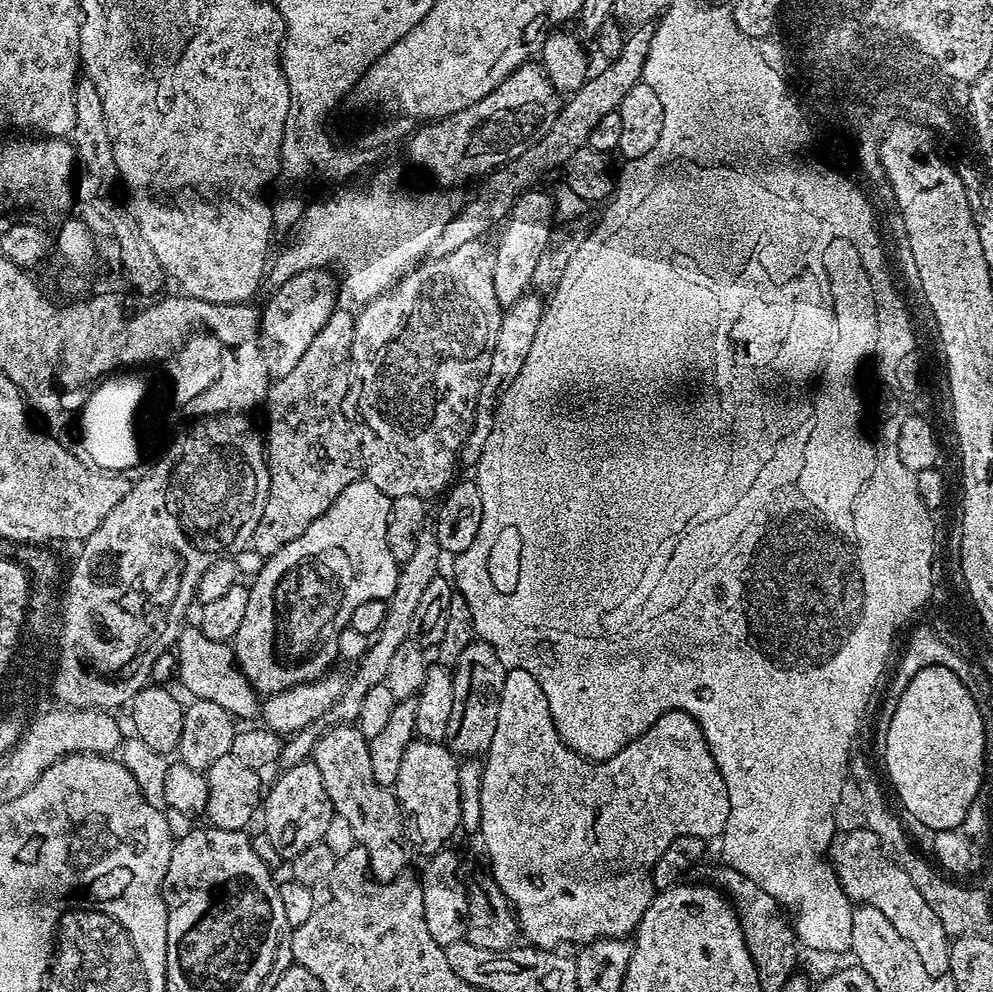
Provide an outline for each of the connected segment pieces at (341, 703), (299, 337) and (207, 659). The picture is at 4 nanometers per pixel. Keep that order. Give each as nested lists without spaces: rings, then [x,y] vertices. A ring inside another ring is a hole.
[[[425,526],[418,534],[418,546],[414,546],[414,555],[411,556],[410,562],[406,562],[401,567],[394,594],[387,600],[384,624],[369,643],[368,651],[355,665],[356,673],[352,677],[350,675],[347,677],[342,698],[338,698],[338,702],[331,710],[330,716],[331,719],[334,718],[333,721],[359,721],[362,702],[365,701],[368,691],[387,681],[390,657],[398,651],[398,646],[402,646],[409,639],[413,631],[414,610],[418,610],[418,602],[422,599],[426,586],[430,586],[430,578],[434,578],[441,571],[440,559],[442,559],[442,553],[436,533],[431,527]]]
[[[307,268],[294,274],[294,278],[282,282],[282,286],[271,293],[268,305],[262,308],[260,331],[281,348],[280,356],[285,362],[291,361],[294,354],[304,352],[306,346],[314,342],[314,334],[326,326],[326,318],[337,311],[338,280],[330,273],[328,268]]]
[[[181,627],[174,645],[176,672],[178,678],[180,676],[181,686],[189,692],[189,697],[215,702],[237,721],[255,721],[259,717],[262,700],[250,681],[240,673],[238,659],[232,653],[233,645],[223,640],[206,638],[206,634],[202,634],[199,627],[188,627]]]

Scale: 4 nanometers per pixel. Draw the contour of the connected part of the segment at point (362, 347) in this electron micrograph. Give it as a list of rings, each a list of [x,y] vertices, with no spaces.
[[[483,239],[466,242],[458,246],[450,254],[433,255],[432,260],[425,259],[417,263],[411,270],[405,272],[387,291],[369,300],[355,313],[354,342],[352,343],[352,379],[354,385],[354,400],[356,396],[356,412],[364,423],[360,449],[364,459],[363,479],[368,480],[382,494],[390,498],[414,494],[425,498],[443,493],[453,481],[452,471],[458,468],[460,448],[464,444],[472,423],[472,414],[478,398],[478,390],[482,386],[482,378],[490,368],[490,341],[494,335],[494,321],[501,315],[502,309],[498,298],[494,298],[494,251],[484,245]]]

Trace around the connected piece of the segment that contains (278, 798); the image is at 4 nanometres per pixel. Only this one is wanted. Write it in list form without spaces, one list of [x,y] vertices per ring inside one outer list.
[[[311,762],[293,764],[287,767],[282,776],[278,777],[272,789],[267,789],[262,800],[262,816],[264,812],[264,824],[262,830],[270,836],[271,845],[278,850],[284,858],[291,858],[302,854],[306,846],[314,846],[321,843],[326,834],[326,826],[330,826],[330,818],[333,816],[332,803],[326,794],[326,786],[322,786],[322,774],[318,774],[318,766]]]

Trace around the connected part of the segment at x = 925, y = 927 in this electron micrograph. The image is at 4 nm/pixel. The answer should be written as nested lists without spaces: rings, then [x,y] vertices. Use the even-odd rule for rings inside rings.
[[[866,826],[859,827],[845,836],[843,833],[830,849],[830,863],[836,871],[842,890],[857,905],[869,904],[882,910],[882,914],[890,918],[894,930],[898,930],[898,934],[902,934],[902,938],[906,938],[906,942],[910,942],[910,946],[918,950],[922,966],[926,966],[928,973],[935,976],[949,975],[950,938],[942,922],[938,922],[938,914],[934,914],[926,898],[918,894],[918,886],[910,882],[906,870],[902,870],[884,851],[878,834],[874,834]]]

